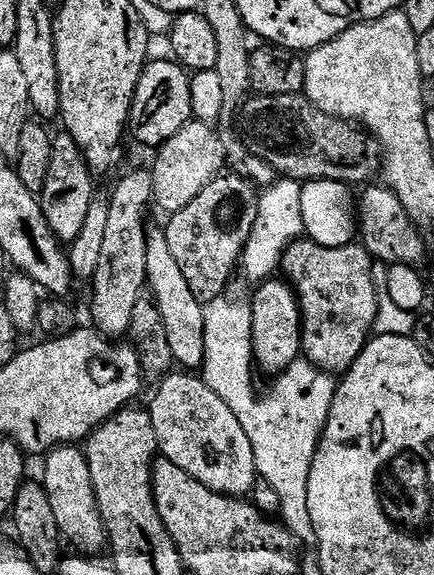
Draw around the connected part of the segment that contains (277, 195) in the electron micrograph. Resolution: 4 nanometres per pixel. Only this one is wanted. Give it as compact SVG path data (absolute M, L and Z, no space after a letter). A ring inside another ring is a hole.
M277 179L272 185L259 193L257 220L253 223L253 231L249 231L247 246L243 249L241 269L254 283L262 283L272 276L274 269L283 264L283 255L292 241L304 236L301 215L301 195L303 185L290 179Z

